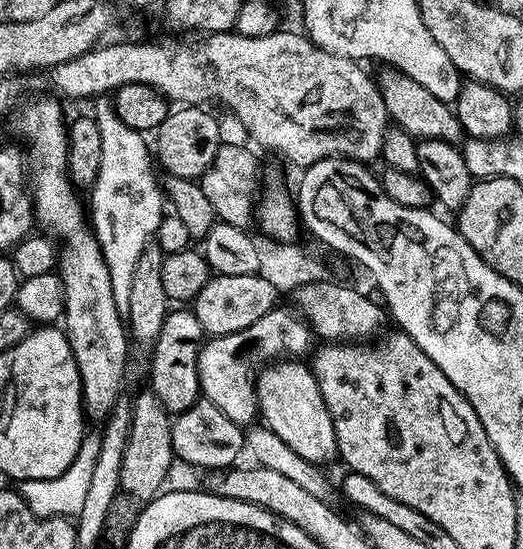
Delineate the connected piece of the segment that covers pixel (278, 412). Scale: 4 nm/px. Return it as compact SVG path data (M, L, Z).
M279 361L268 366L259 376L257 390L259 393L259 412L262 422L297 457L305 457L305 461L318 465L327 465L336 458L339 446L333 433L333 417L329 417L329 409L325 409L325 397L321 397L321 389L315 380L314 370L305 367L301 361Z

